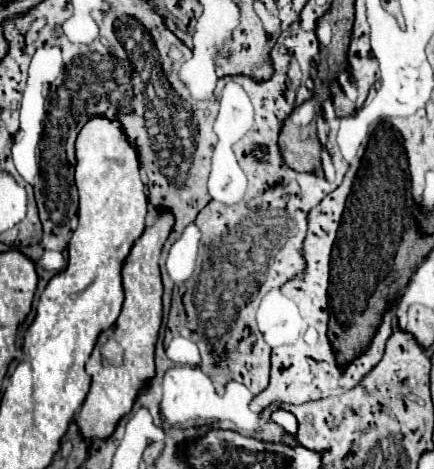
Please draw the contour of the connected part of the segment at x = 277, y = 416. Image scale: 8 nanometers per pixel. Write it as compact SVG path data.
M276 408L276 410L272 412L270 420L276 422L286 436L296 438L296 434L298 434L298 420L296 420L296 416L294 416L292 412L288 412L288 410L284 410L284 408Z

